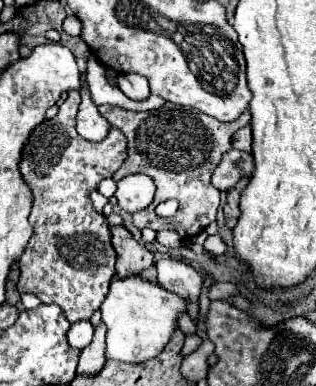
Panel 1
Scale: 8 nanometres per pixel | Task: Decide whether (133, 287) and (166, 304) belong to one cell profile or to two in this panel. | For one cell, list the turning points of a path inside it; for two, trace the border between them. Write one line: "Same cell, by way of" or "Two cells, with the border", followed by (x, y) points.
Same cell, by way of (151, 298), (164, 308)

